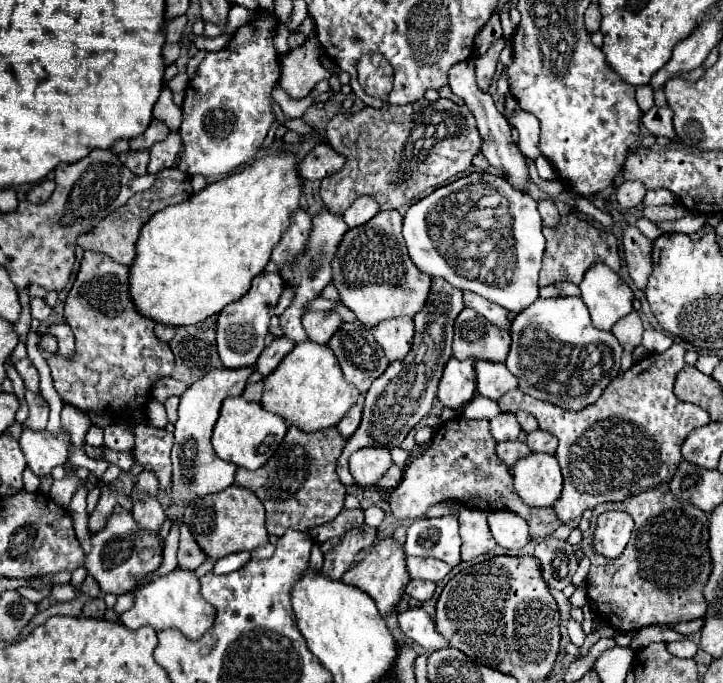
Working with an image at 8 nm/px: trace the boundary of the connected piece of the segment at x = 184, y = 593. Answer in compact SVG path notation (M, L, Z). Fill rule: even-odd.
M173 570L135 592L135 604L131 610L121 614L121 624L129 630L139 630L143 626L151 626L157 632L177 628L185 638L199 640L215 620L215 608L201 596L199 578L187 570Z

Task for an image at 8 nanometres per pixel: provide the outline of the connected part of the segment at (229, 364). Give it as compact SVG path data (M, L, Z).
M261 274L253 280L251 290L237 302L225 306L217 320L217 348L225 368L253 366L265 348L265 336L269 332L269 320L283 292L283 278L279 274Z

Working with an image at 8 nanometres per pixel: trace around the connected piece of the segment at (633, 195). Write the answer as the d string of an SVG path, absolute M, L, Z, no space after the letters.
M623 182L619 188L617 188L617 202L621 208L629 210L629 208L635 208L637 204L643 202L643 196L645 196L647 188L641 184L641 182Z

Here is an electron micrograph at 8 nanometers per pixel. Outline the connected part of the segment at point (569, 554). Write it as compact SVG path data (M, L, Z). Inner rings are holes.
M545 538L535 546L533 556L541 562L541 572L547 586L555 590L563 590L579 566L575 548L567 540Z

